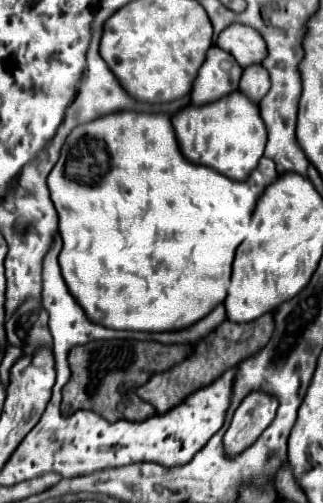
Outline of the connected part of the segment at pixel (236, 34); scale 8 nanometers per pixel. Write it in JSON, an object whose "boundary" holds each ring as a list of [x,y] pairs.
{"boundary":[[[239,23],[227,27],[219,35],[217,47],[231,53],[243,69],[255,63],[263,63],[263,59],[267,57],[267,43],[263,41],[263,37],[253,27]]]}

